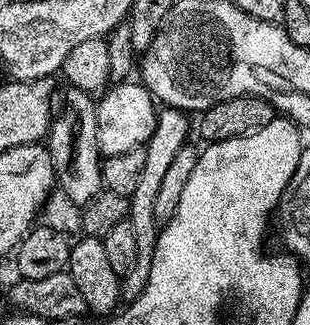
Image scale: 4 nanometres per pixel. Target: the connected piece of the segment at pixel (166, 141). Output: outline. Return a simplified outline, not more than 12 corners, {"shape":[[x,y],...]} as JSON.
{"shape":[[159,110],[136,189],[129,195],[136,265],[121,276],[123,300],[144,293],[160,230],[156,193],[192,119]]}

